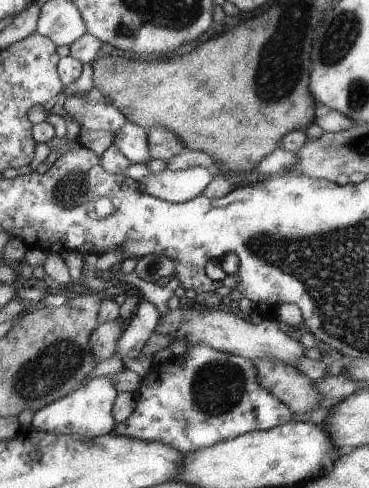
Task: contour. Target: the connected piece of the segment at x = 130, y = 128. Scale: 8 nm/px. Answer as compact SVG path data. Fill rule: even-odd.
M126 121L126 124L114 133L113 143L122 154L125 154L131 160L132 164L146 164L150 160L147 129L144 127Z

